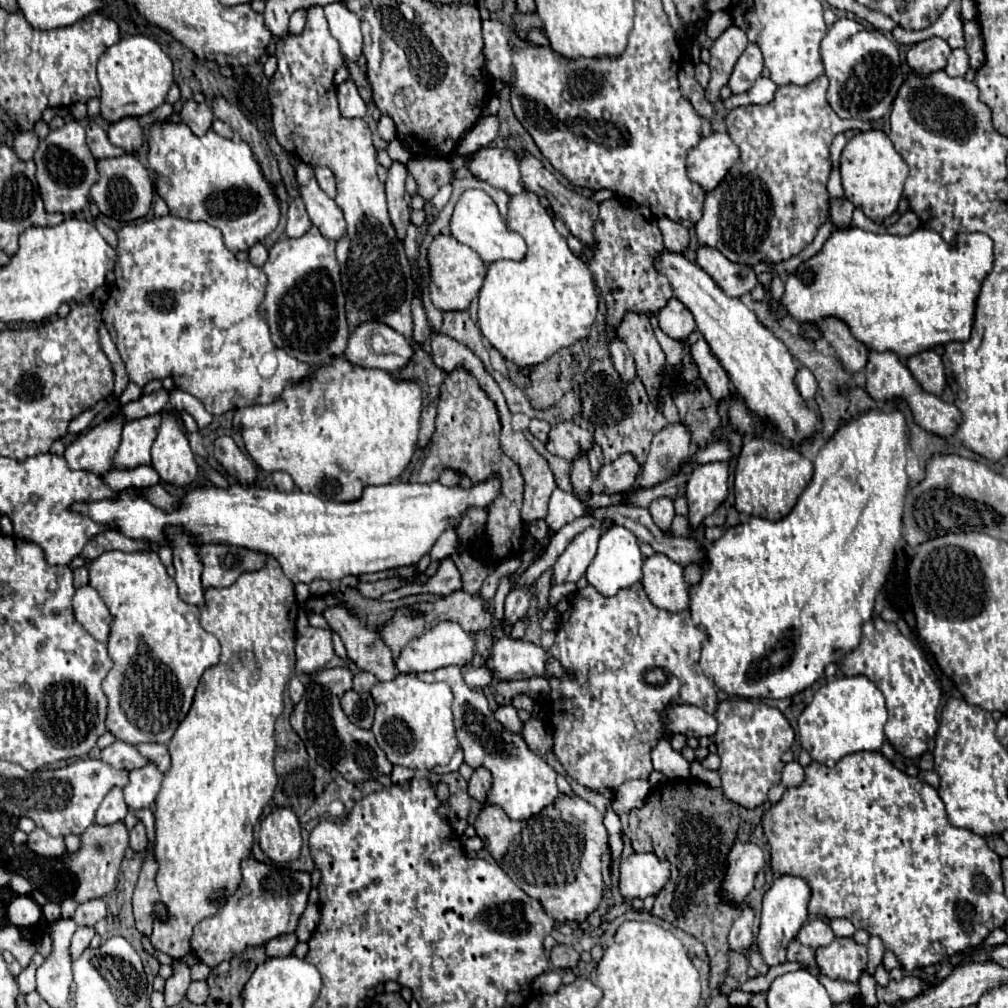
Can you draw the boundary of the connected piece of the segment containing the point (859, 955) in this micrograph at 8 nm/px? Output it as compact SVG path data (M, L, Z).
M836 938L832 946L816 950L816 962L828 978L858 982L868 964L868 948L852 938Z

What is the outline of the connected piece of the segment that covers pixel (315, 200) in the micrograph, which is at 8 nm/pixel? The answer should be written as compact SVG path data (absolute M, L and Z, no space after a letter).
M300 164L296 170L296 178L312 224L322 232L324 238L338 242L346 234L346 220L342 210L328 194L324 194L324 190L320 190L312 166Z

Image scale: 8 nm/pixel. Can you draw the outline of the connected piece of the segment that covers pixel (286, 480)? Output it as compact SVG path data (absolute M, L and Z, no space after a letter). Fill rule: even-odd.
M272 472L272 482L278 490L284 490L284 492L294 490L294 480L286 472Z

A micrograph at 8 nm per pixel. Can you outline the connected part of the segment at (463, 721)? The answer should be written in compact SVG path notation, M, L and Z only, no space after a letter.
M458 666L438 668L428 674L416 674L422 682L446 682L454 692L454 728L460 748L464 750L464 762L468 766L484 766L492 772L492 788L484 800L484 806L500 806L512 820L528 820L544 810L558 798L556 772L546 764L546 760L532 752L522 738L522 734L506 730L490 712L488 700L480 690L468 688Z

